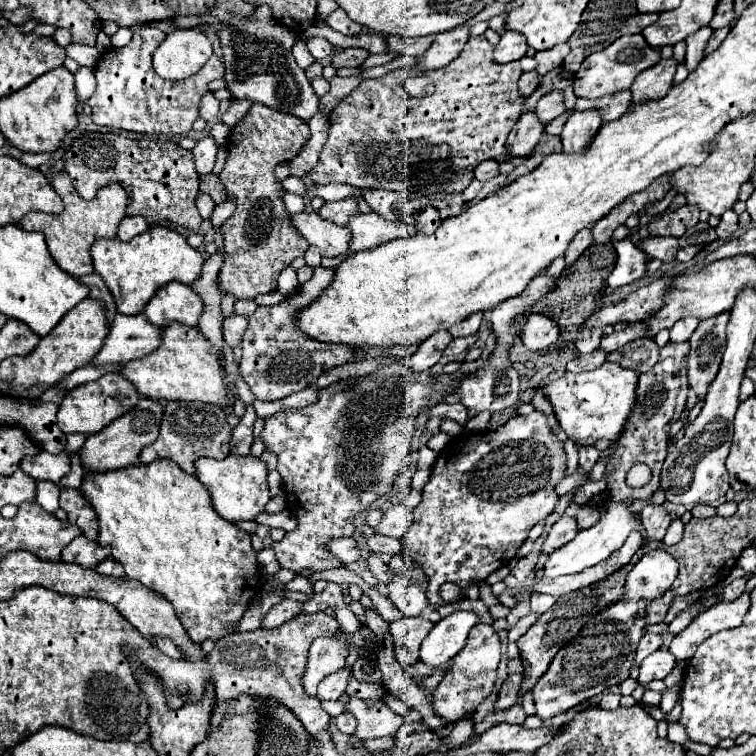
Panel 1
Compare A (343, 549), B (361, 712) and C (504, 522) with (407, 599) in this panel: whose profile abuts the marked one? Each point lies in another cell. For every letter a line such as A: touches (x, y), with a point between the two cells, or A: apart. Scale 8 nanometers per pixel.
A: apart
B: apart
C: touches (407, 558)

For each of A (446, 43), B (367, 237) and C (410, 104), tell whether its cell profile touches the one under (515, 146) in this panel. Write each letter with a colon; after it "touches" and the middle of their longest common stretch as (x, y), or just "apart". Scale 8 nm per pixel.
A: apart
B: apart
C: touches (510, 131)

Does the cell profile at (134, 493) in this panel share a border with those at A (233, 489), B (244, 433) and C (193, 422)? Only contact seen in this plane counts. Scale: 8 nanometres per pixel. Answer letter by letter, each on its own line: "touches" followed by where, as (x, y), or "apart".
A: touches (212, 501)
B: apart
C: touches (169, 461)

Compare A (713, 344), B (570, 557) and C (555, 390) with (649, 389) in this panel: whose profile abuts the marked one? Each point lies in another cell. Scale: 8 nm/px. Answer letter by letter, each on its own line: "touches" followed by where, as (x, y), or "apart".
A: touches (687, 365)
B: touches (618, 502)
C: touches (630, 409)

